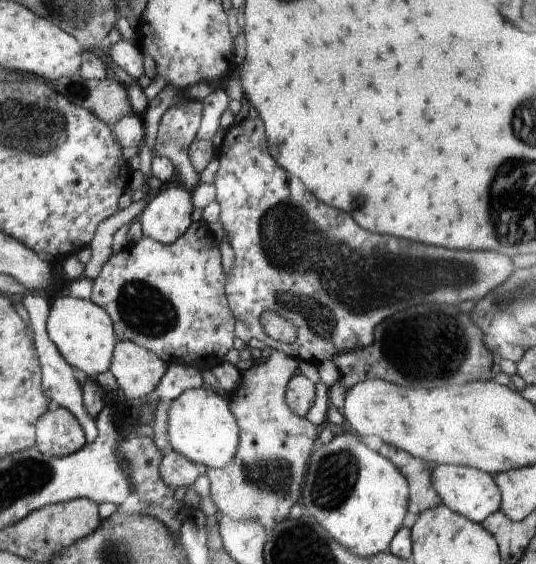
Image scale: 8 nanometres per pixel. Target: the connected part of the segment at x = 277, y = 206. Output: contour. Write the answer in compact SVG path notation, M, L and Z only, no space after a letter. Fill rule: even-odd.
M260 116L256 119L245 118L226 128L216 158L218 173L214 185L216 201L220 205L220 223L236 256L232 271L226 275L224 291L237 323L235 335L245 344L250 339L260 339L273 350L318 366L341 353L372 345L374 329L380 321L388 319L396 311L414 307L414 287L416 305L458 305L462 301L468 301L471 305L502 285L515 269L511 257L500 253L450 251L404 239L398 243L396 237L364 231L349 213L322 203L306 187L302 187L302 181L289 175L274 161L268 151L265 127ZM266 311L294 323L298 331L294 343L282 343L266 335L260 323L260 317Z

